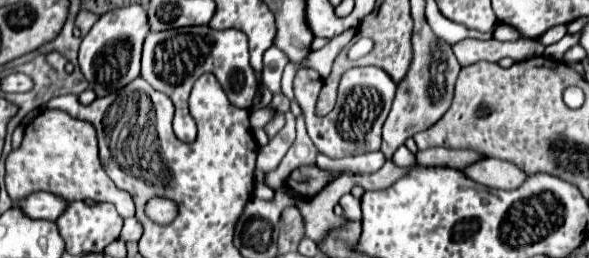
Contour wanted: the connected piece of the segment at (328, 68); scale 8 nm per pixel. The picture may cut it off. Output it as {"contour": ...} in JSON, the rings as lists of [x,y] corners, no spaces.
{"contour":[[[348,29],[344,31],[342,35],[330,39],[330,43],[326,47],[322,47],[320,51],[314,51],[308,61],[304,61],[302,65],[304,67],[312,67],[312,69],[318,69],[320,75],[326,79],[330,73],[332,73],[332,65],[334,65],[334,59],[338,57],[338,53],[350,43],[350,39],[354,37],[356,29]]]}

